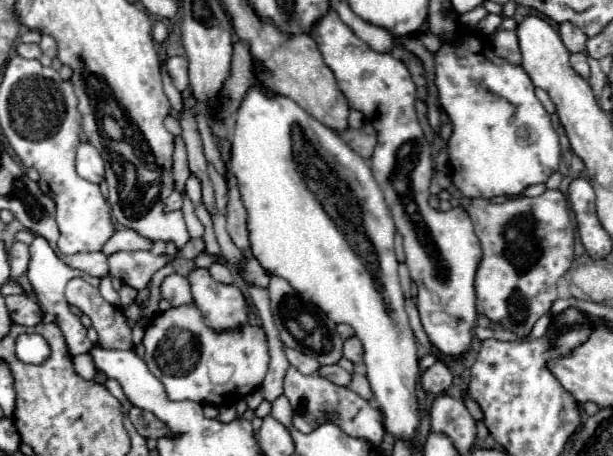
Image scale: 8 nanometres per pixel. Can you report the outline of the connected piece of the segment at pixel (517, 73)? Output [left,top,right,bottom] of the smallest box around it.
[435,33,559,197]

